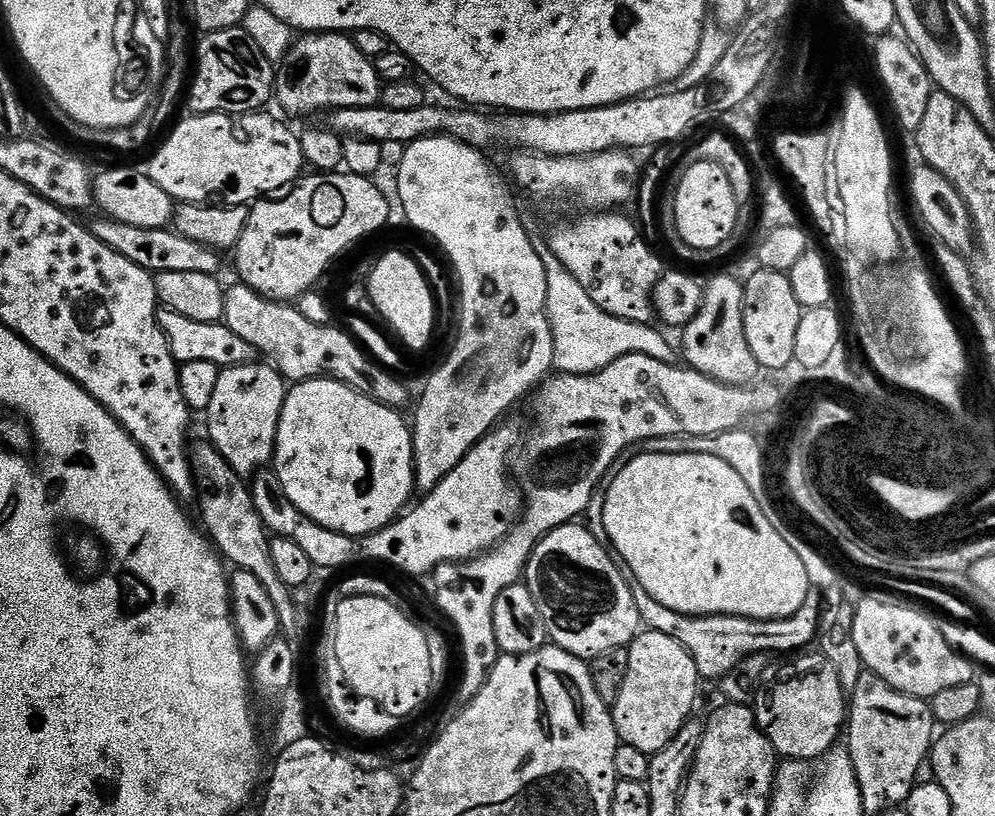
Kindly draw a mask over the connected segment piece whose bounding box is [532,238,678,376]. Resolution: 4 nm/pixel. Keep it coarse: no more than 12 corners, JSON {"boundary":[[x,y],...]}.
{"boundary":[[547,239],[557,373],[589,376],[626,354],[677,363],[659,327],[594,306]]}

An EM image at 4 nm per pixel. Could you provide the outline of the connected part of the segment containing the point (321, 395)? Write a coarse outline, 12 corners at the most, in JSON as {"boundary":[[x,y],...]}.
{"boundary":[[340,380],[287,389],[274,471],[303,516],[382,530],[409,421]]}

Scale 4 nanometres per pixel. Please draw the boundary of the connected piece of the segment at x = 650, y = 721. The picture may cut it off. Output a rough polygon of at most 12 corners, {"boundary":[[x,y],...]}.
{"boundary":[[666,634],[628,645],[612,721],[651,754],[688,723],[702,681]]}

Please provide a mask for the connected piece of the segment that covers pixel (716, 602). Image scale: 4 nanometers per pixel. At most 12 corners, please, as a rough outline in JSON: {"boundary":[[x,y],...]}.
{"boundary":[[642,454],[608,544],[678,614],[785,620],[808,569],[742,474]]}

